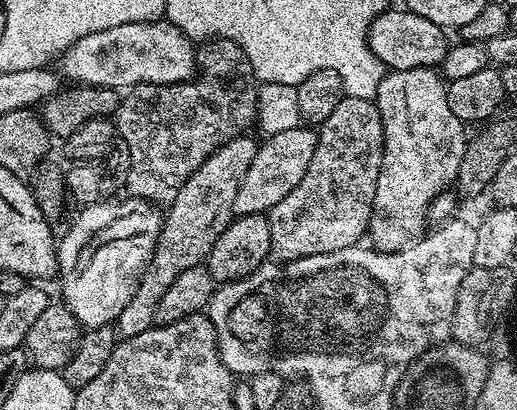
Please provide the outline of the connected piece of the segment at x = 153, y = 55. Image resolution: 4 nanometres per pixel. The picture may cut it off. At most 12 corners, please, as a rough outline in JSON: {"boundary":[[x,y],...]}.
{"boundary":[[168,20],[83,36],[70,83],[128,91],[188,82],[194,43]]}

